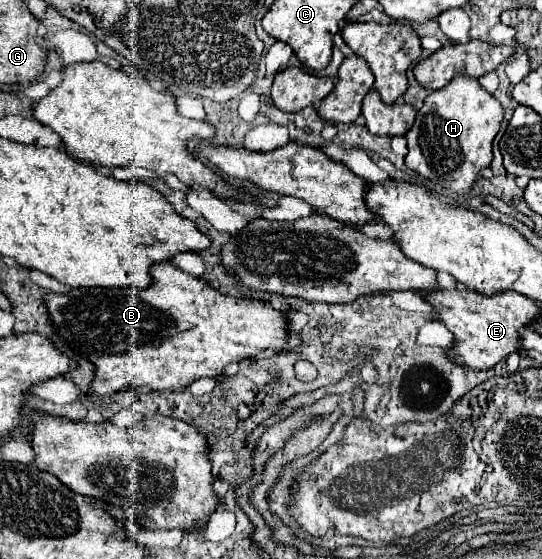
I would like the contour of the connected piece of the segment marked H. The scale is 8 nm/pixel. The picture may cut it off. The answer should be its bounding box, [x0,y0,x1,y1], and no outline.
[406,76,502,194]

